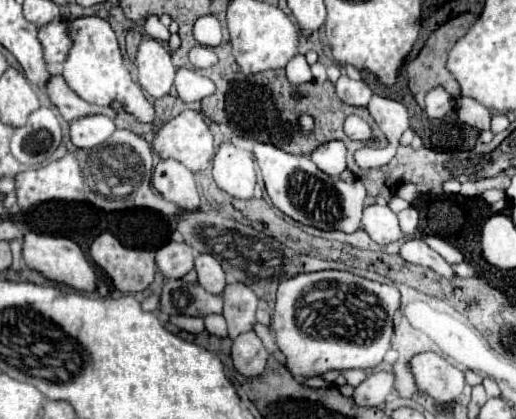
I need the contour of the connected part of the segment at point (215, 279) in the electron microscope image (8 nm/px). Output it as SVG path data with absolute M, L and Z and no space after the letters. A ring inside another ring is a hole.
M199 254L195 258L195 270L197 270L197 280L199 284L211 292L211 294L221 294L225 288L225 272L221 264L209 256L209 254Z

